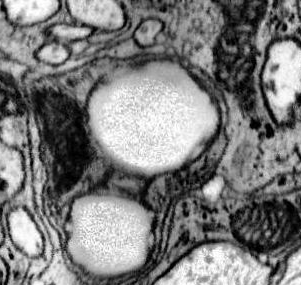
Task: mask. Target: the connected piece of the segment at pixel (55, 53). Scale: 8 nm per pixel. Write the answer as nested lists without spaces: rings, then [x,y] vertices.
[[[49,40],[39,52],[37,52],[37,58],[47,62],[47,64],[63,64],[67,58],[69,58],[69,50],[63,42],[57,42],[57,40]]]

